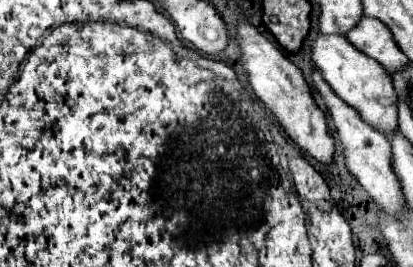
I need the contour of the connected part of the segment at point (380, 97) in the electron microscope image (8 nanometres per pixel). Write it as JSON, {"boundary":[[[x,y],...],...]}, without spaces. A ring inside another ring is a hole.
{"boundary":[[[318,34],[312,42],[312,62],[320,70],[322,78],[330,88],[352,108],[356,108],[370,126],[392,132],[396,130],[396,92],[392,88],[388,72],[370,56],[358,52],[344,36],[340,34]]]}

